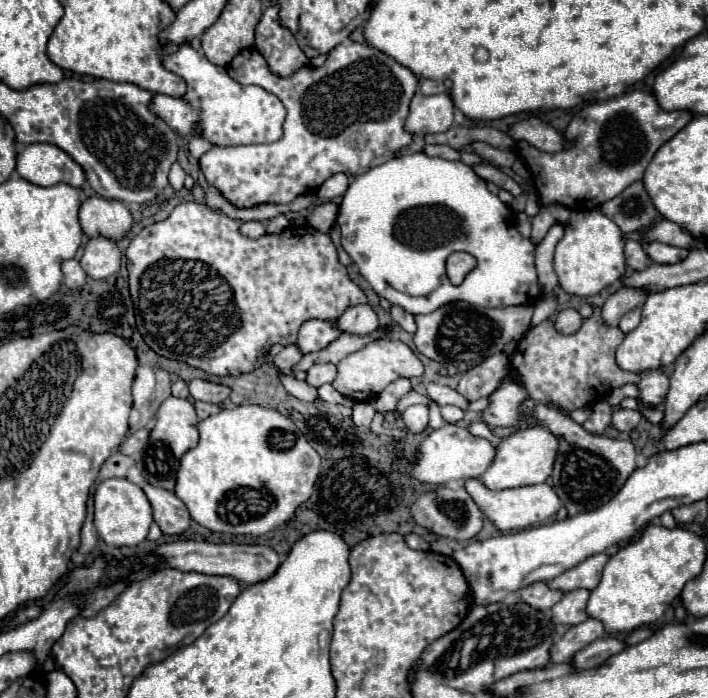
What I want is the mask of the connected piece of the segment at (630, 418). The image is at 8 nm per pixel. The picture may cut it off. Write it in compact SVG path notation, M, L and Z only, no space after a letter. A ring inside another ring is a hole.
M618 409L612 413L612 425L618 431L632 431L640 423L640 419L642 419L640 411L632 411L632 409Z

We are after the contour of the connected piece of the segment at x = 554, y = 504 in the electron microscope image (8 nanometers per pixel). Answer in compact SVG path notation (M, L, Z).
M466 479L464 487L468 495L474 499L474 503L480 507L480 511L500 529L500 531L520 531L534 525L544 523L548 517L552 517L560 509L560 499L554 493L554 489L546 483L540 485L528 485L528 487L514 487L514 489L502 489L492 491L488 489L480 479Z

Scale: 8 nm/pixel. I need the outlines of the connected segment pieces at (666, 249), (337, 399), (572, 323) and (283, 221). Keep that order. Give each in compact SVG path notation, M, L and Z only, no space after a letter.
M652 241L652 243L648 243L646 253L648 253L648 257L650 257L654 263L678 263L678 261L686 259L688 249L672 247L672 245L664 245L664 243Z
M322 385L322 387L318 389L318 397L320 397L322 401L328 401L328 403L340 403L340 405L346 405L346 407L352 407L352 405L354 405L354 401L352 401L350 397L340 395L332 385Z
M564 309L556 315L556 329L564 335L576 333L582 325L582 315L576 309Z
M278 215L278 217L274 217L272 221L266 223L266 231L268 233L282 233L284 229L288 229L288 225L290 225L288 219L284 215Z

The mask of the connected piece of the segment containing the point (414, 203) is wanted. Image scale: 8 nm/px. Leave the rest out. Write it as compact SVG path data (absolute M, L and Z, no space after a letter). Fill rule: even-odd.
M418 151L370 167L366 173L350 179L336 221L342 231L342 247L358 265L360 275L380 297L412 315L430 313L454 301L466 301L478 307L512 307L530 305L540 297L534 265L536 245L520 235L514 225L512 209L490 193L486 181L478 179L474 169L462 161L428 157ZM454 251L466 251L476 259L476 267L460 285L450 283L444 267L448 255Z

